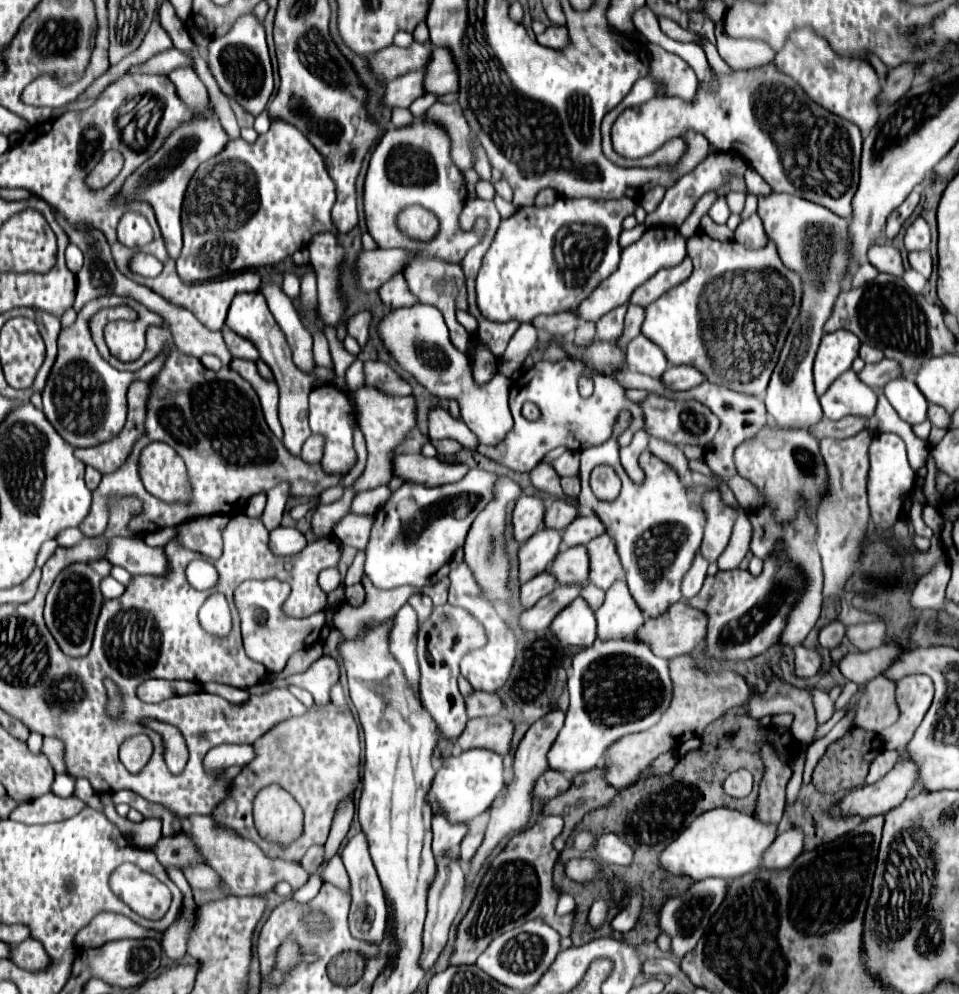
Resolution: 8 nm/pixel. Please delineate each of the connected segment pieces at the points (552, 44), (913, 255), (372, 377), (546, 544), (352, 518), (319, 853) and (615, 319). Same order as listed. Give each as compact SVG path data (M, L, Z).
M550 26L550 28L546 28L546 32L538 34L536 40L538 40L538 44L542 44L542 46L560 50L560 48L564 48L564 46L568 44L568 32L566 32L566 28Z
M930 250L910 252L908 260L910 260L910 266L914 270L918 270L924 278L930 278L930 274L932 274L932 256L930 256Z
M364 362L364 372L368 386L376 386L382 392L398 396L412 394L412 386L400 374L396 374L386 362Z
M542 528L528 542L524 542L518 552L520 582L528 582L536 574L552 566L560 544L562 544L562 532L552 528Z
M348 514L334 526L334 536L344 546L352 546L356 550L366 550L370 542L370 530L372 530L374 516L370 514Z
M312 846L304 858L300 860L300 866L306 870L306 872L314 872L318 870L318 866L324 862L324 846Z
M626 304L604 314L596 322L596 336L606 342L618 342L622 330L624 330L624 314L626 314Z

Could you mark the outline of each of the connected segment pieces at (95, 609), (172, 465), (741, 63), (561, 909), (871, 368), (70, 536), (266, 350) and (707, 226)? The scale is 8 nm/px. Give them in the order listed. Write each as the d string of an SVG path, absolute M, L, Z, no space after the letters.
M106 560L74 562L58 574L54 586L50 588L50 592L46 596L44 620L46 620L50 634L54 636L54 640L58 642L60 650L66 656L80 658L90 652L94 624L96 624L96 618L98 618L98 612L100 612L100 606L104 600L100 594L100 580L110 574L110 568L112 568L112 564Z
M148 444L142 450L140 478L146 490L164 502L188 498L186 466L168 444Z
M722 22L716 24L716 46L718 46L722 60L728 66L732 66L734 70L764 66L770 60L774 60L774 56L776 56L776 52L760 40L754 40L754 38L738 40L738 38L728 36Z
M560 894L560 902L558 902L558 914L568 914L576 910L576 900L572 894Z
M882 358L878 364L866 364L864 370L858 374L860 380L864 384L868 384L870 388L882 388L886 386L890 380L902 378L902 366L896 360L888 360Z
M68 528L62 534L58 534L58 538L56 538L56 542L60 546L74 546L74 544L78 544L82 540L84 540L84 534L78 528Z
M240 292L236 294L236 298L230 304L228 310L228 318L226 318L226 326L230 330L234 330L236 334L248 338L260 352L260 358L270 366L276 384L280 388L279 398L279 420L284 428L284 446L292 456L298 456L302 450L302 444L306 442L306 438L310 436L310 428L308 428L308 394L314 386L316 380L314 374L304 374L302 370L298 370L292 362L292 352L290 346L284 338L284 332L280 330L280 326L276 324L276 320L272 318L270 310L266 308L264 296L260 292Z
M702 220L702 230L708 234L708 236L712 236L712 238L718 238L718 240L730 240L734 234L728 230L728 226L720 226L720 224L716 224L716 222L712 222L712 220Z

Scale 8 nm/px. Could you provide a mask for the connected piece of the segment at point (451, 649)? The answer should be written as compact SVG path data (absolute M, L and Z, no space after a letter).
M444 604L434 606L432 616L424 622L424 626L418 632L418 660L420 660L420 694L422 694L422 706L430 716L436 720L440 738L448 740L450 744L460 738L464 732L466 722L470 720L464 708L464 698L458 690L458 674L460 674L460 658L476 648L482 648L486 644L484 628L480 622L476 622L466 610Z

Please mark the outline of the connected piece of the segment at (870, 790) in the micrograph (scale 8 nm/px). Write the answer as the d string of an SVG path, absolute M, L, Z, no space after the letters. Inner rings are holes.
M900 760L880 782L872 786L862 786L850 792L838 806L832 806L830 812L848 816L876 816L886 814L888 810L902 804L908 792L918 784L918 766L912 760Z

